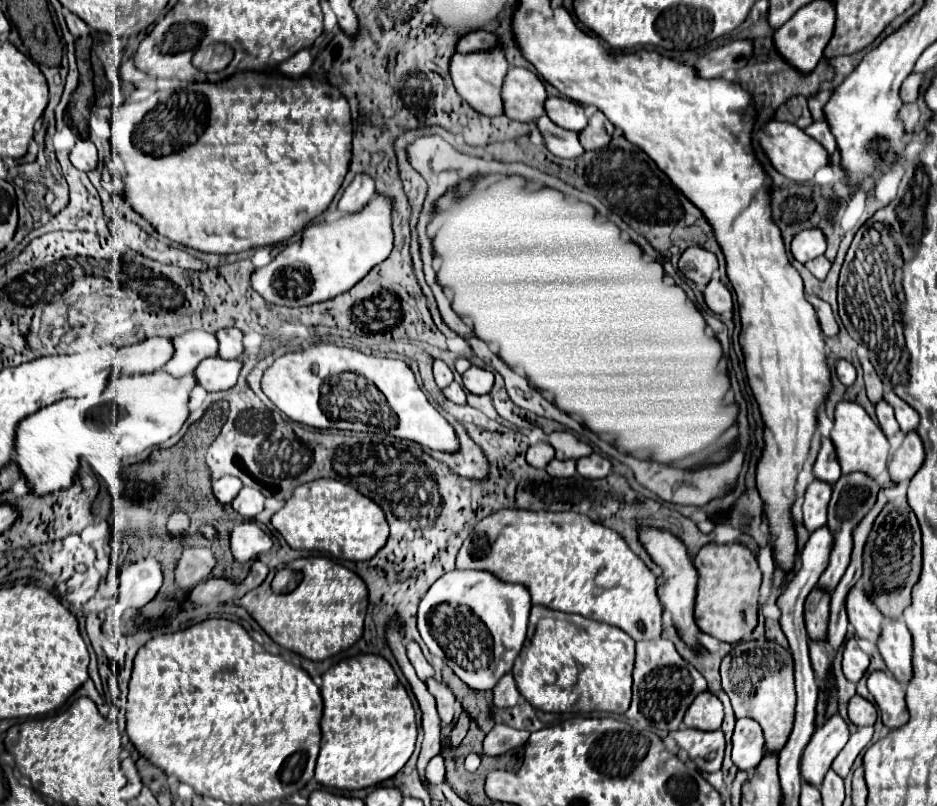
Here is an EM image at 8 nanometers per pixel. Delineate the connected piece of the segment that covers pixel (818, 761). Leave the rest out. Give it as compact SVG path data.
M837 714L829 718L811 738L807 744L803 758L801 758L801 774L805 782L809 782L815 788L821 788L823 776L831 768L831 762L835 756L843 750L843 746L849 740L849 728L845 720Z

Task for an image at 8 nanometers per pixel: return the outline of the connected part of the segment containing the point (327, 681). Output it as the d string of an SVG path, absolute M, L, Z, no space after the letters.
M359 654L331 666L321 676L321 752L315 780L329 788L361 790L395 776L417 740L415 710L391 664L377 654Z

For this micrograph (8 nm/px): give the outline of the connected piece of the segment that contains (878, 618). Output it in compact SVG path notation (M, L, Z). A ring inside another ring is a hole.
M857 586L851 588L845 600L845 608L857 638L867 638L871 642L877 642L881 634L883 614L875 608L875 604L871 604L871 600L867 600L863 588L857 588Z

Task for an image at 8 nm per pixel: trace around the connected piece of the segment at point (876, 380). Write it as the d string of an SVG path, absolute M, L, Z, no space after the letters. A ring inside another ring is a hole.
M859 354L859 360L861 360L861 366L863 366L863 372L865 372L865 386L867 386L867 396L871 400L871 404L875 406L881 398L883 398L883 382L881 378L877 376L875 368L871 366L869 358L867 356L861 356Z

